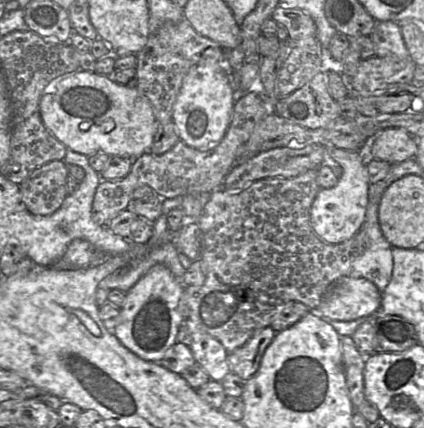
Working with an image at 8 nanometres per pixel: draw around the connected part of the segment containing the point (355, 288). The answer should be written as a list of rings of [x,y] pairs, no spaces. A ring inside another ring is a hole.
[[[344,276],[329,288],[318,308],[311,311],[317,311],[326,320],[352,321],[373,314],[380,306],[381,294],[375,284],[365,278]]]

